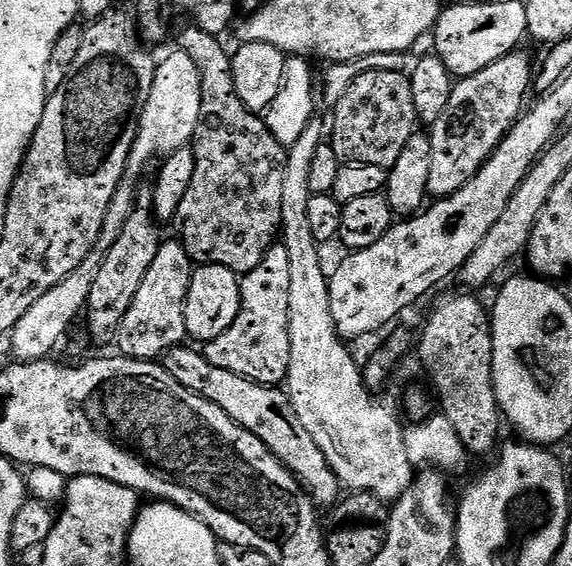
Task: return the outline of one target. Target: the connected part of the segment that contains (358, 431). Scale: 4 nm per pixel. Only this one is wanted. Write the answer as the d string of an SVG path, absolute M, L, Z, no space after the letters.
M322 118L312 119L311 124L297 137L292 147L287 148L285 181L281 192L281 246L289 253L289 373L285 380L285 390L291 397L293 409L297 409L297 418L309 437L317 441L321 453L329 461L331 471L339 478L340 484L352 492L368 491L384 501L397 501L409 489L413 478L413 468L409 453L405 449L405 427L383 403L374 399L372 388L363 380L360 364L355 364L346 342L340 339L333 313L329 305L329 271L323 268L323 259L319 256L321 244L313 237L309 229L309 201L312 194L309 189L309 172L317 149L325 141L325 123Z

